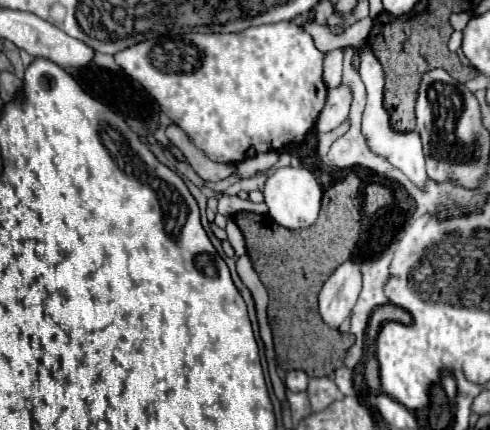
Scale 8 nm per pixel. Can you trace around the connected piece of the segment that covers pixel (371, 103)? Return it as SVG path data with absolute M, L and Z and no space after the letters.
M360 41L356 47L354 47L358 59L360 59L360 67L358 67L358 73L366 85L366 91L368 91L368 103L366 103L366 111L364 111L364 117L362 117L362 135L366 139L366 145L372 153L388 159L394 167L398 167L404 175L408 175L416 185L424 185L424 181L428 179L426 175L426 169L424 169L424 153L422 153L422 141L420 141L420 135L416 129L412 131L396 131L390 123L390 111L386 109L384 105L384 69L382 65L378 63L376 55L372 53L372 47L368 45L368 41Z

